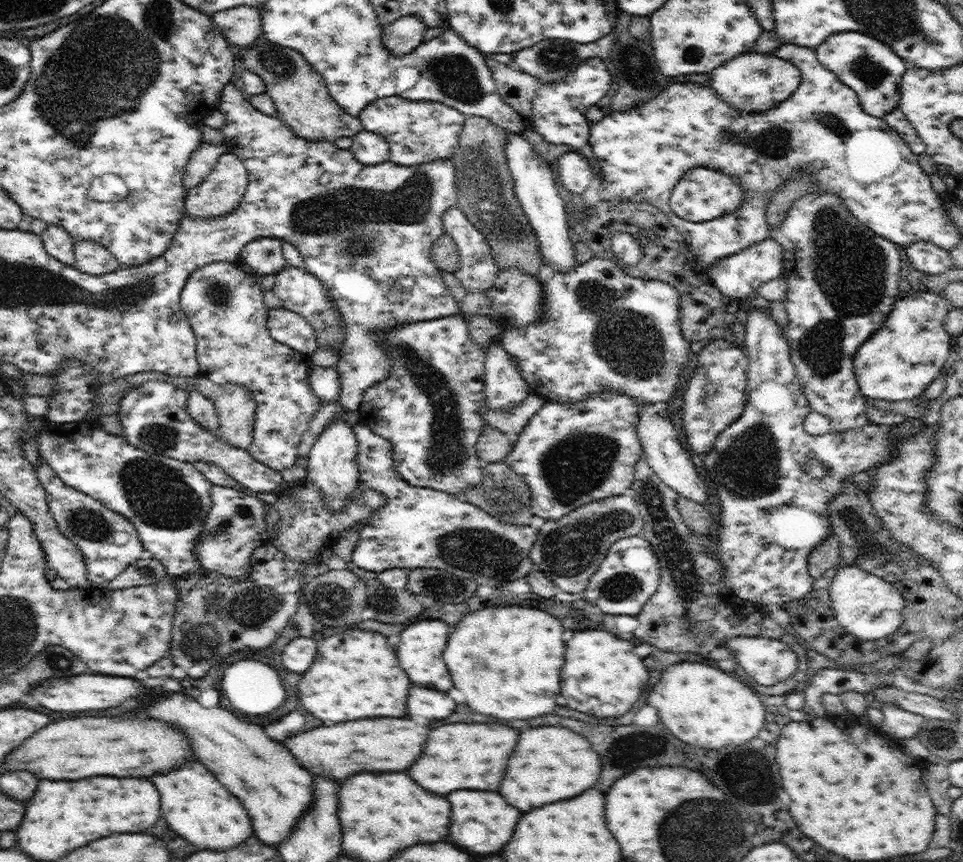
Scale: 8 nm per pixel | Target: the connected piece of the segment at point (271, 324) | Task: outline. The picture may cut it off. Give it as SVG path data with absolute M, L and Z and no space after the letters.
M270 308L267 325L272 338L299 353L310 356L319 347L313 326L297 312Z

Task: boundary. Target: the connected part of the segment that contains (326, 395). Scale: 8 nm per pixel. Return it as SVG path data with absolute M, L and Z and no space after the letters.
M310 364L308 382L312 392L319 398L319 406L325 406L329 402L339 400L341 380L336 368L314 366Z

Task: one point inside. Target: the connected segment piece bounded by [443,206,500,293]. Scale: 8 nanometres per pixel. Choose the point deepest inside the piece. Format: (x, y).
(477, 272)

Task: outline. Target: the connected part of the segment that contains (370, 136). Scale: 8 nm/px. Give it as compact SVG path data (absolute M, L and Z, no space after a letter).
M360 131L353 137L350 150L358 162L365 165L377 165L390 158L388 141L381 134Z

